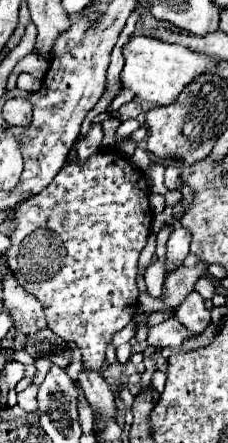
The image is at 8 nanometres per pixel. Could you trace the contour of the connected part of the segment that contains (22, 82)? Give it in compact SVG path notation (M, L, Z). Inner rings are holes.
M21 73L17 79L17 87L23 91L37 91L41 87L41 81L37 81L33 75L29 73Z

